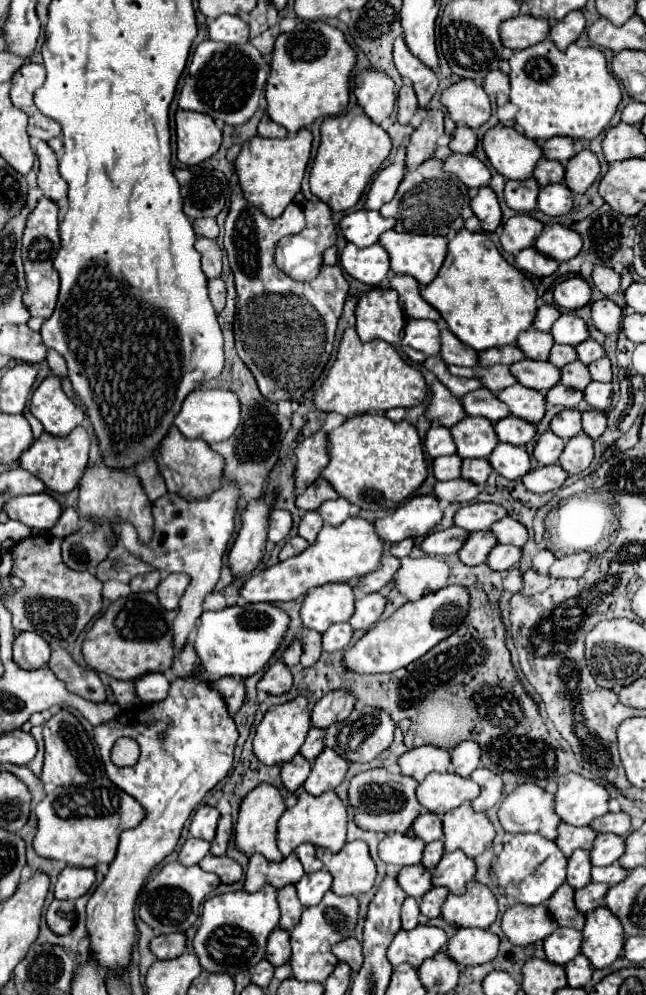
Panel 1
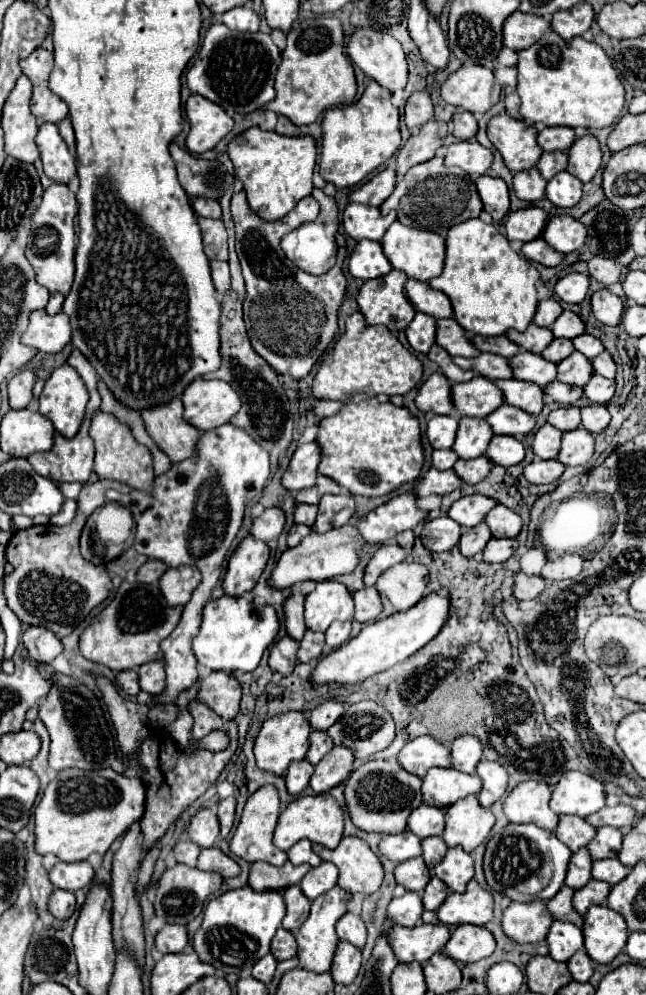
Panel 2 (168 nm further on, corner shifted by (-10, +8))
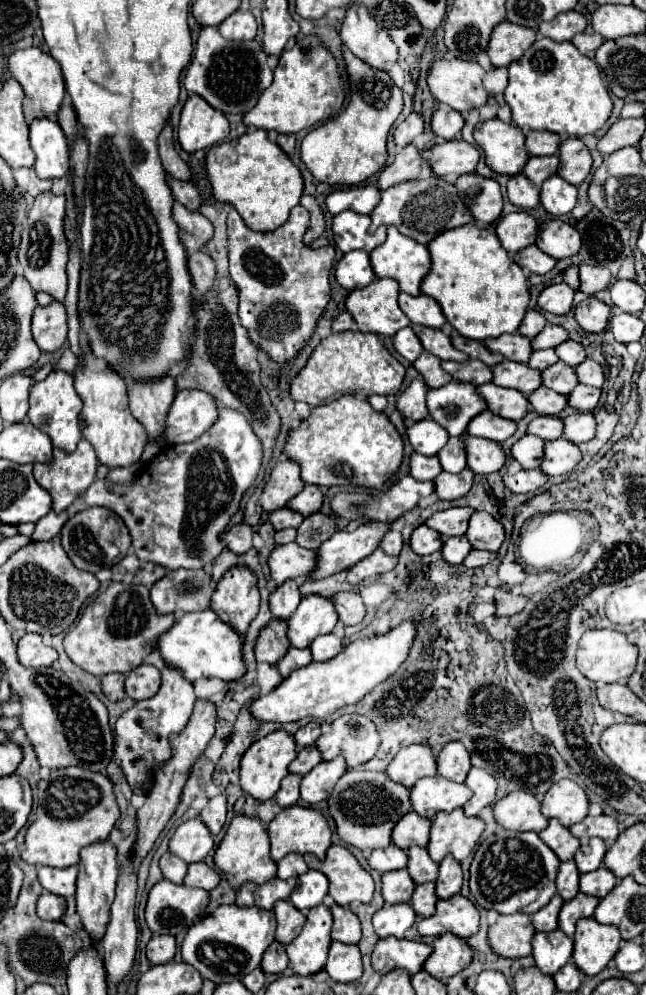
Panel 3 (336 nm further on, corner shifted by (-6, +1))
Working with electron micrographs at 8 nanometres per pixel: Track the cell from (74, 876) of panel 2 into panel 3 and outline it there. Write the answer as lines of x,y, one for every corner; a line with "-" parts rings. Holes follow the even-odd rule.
44,866
38,870
38,880
40,884
62,898
70,898
76,892
76,876
78,876
78,866
70,868
50,868

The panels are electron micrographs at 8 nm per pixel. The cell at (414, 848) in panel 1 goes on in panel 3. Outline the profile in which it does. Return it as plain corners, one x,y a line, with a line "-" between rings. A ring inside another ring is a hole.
390,844
388,848
372,850
368,864
372,870
378,870
378,872
400,870
400,868
406,868
406,852
400,848
392,848
392,844

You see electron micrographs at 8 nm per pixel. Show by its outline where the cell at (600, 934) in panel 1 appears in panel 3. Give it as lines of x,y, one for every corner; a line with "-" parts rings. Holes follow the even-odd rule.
594,918
576,922
574,934
574,964
580,972
594,976
606,968
620,948
620,932
614,926
598,924

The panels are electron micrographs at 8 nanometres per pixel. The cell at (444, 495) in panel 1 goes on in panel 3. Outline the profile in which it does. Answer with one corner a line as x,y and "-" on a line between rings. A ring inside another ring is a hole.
404,476
398,482
394,482
380,496
372,496
372,494
366,494
366,492
338,492
330,500
330,510
332,510
334,518
344,518
344,520
350,520
350,522
352,520
362,520
362,518
386,522
386,520
396,520
404,512
412,510
420,498
430,496
430,494
434,494
434,484
432,482
420,482
420,480
414,480
412,476

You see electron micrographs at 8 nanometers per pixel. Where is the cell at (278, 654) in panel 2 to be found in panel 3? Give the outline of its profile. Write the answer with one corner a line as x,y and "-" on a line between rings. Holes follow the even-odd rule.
274,618
260,630
254,654
258,662
268,662
274,666
286,654
288,648
290,644
286,640
286,620

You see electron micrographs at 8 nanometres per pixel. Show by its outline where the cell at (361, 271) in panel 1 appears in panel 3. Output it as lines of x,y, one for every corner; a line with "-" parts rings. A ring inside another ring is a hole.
358,250
342,256
342,260
334,268
334,276
336,276
336,282
346,290
366,288
376,278
372,272
368,254

